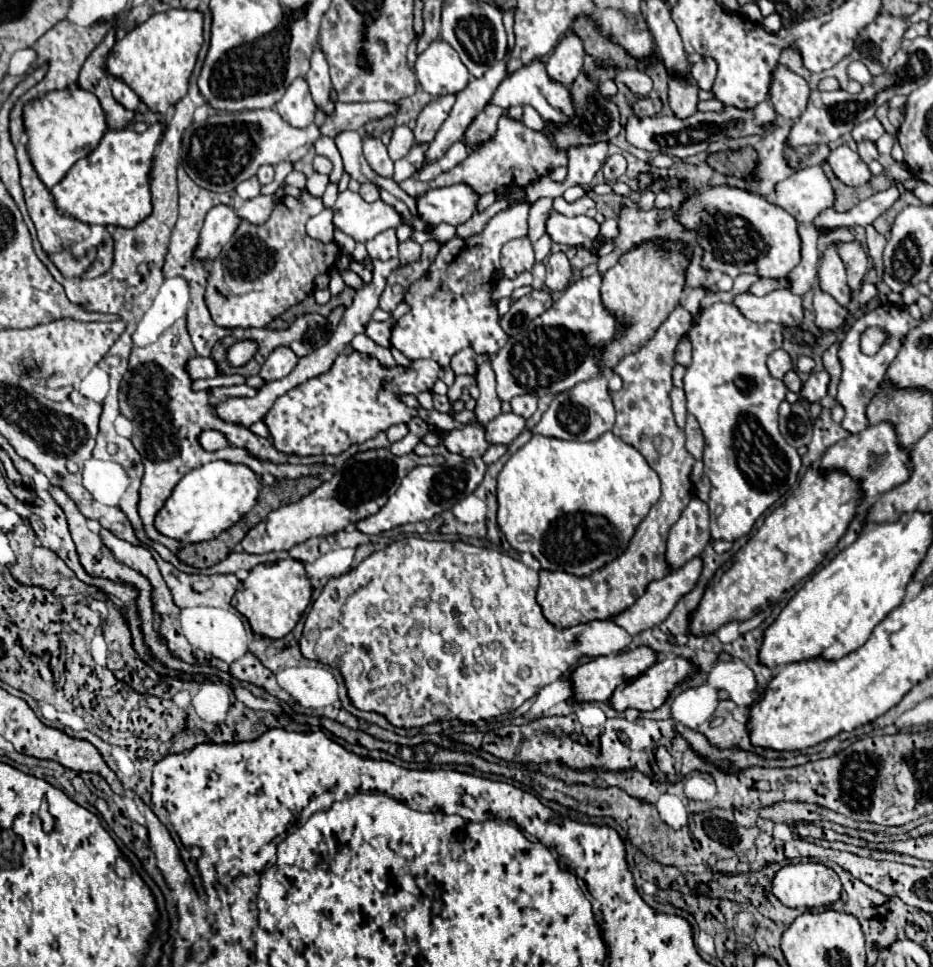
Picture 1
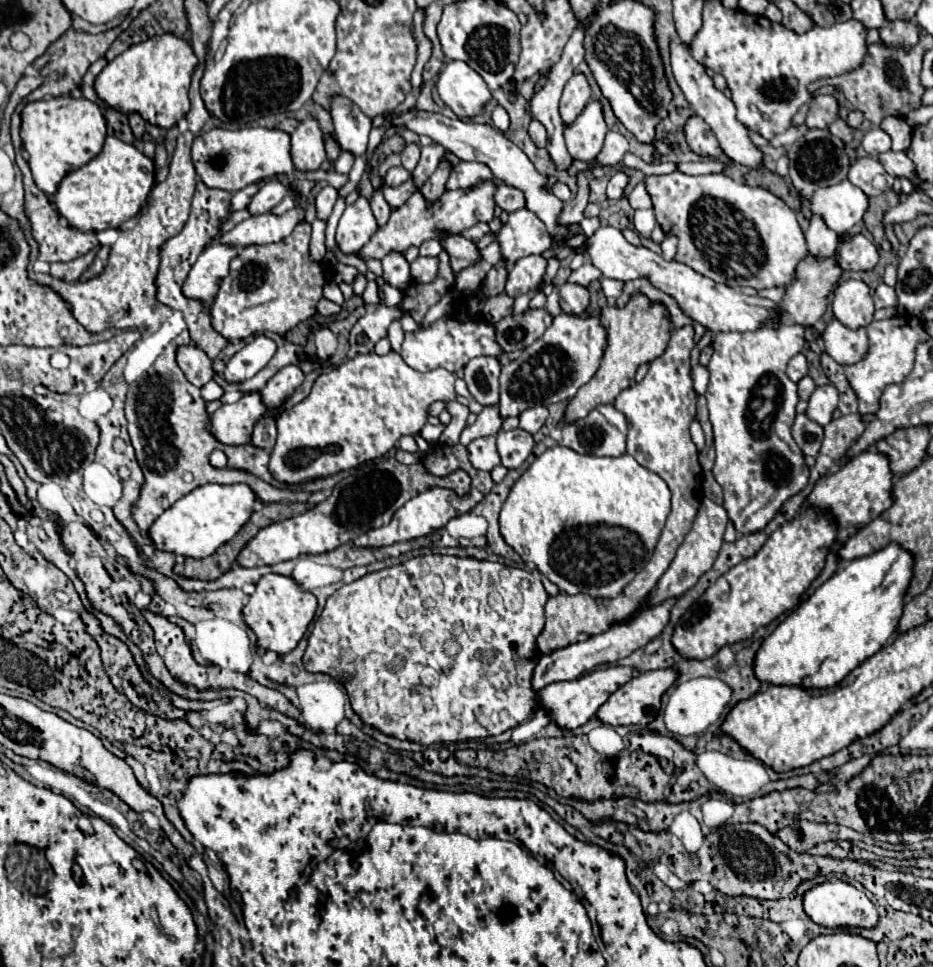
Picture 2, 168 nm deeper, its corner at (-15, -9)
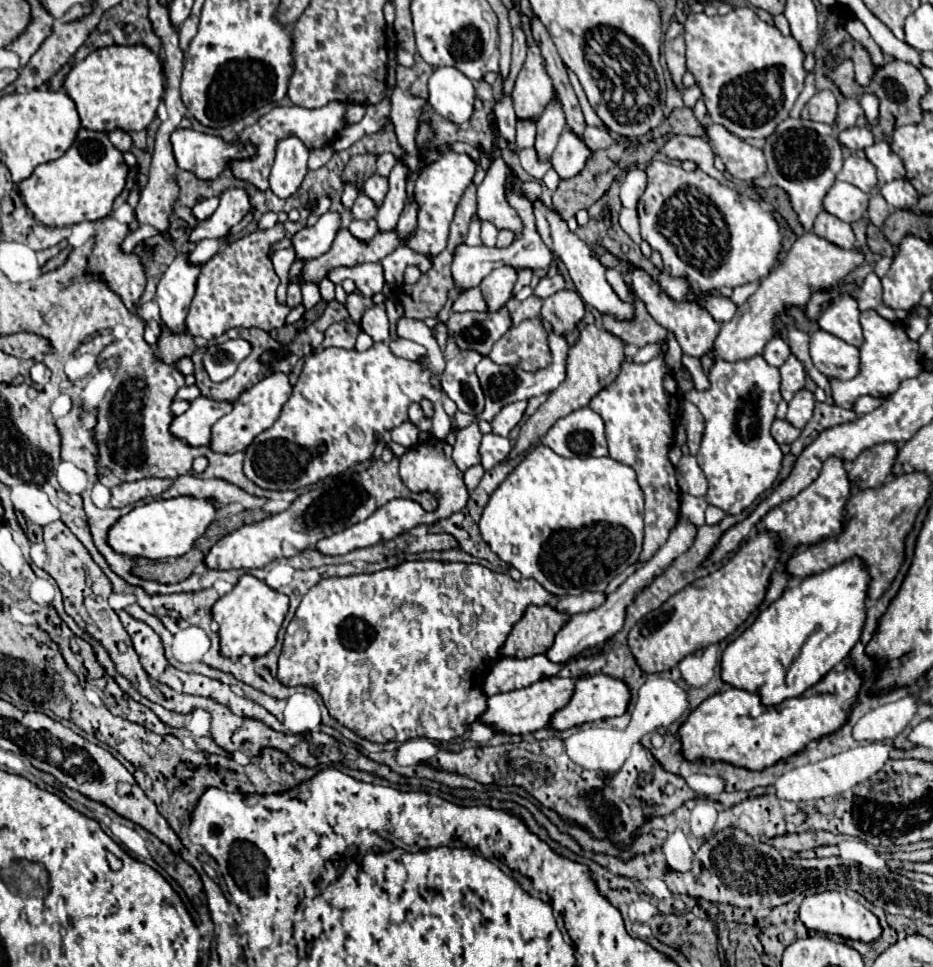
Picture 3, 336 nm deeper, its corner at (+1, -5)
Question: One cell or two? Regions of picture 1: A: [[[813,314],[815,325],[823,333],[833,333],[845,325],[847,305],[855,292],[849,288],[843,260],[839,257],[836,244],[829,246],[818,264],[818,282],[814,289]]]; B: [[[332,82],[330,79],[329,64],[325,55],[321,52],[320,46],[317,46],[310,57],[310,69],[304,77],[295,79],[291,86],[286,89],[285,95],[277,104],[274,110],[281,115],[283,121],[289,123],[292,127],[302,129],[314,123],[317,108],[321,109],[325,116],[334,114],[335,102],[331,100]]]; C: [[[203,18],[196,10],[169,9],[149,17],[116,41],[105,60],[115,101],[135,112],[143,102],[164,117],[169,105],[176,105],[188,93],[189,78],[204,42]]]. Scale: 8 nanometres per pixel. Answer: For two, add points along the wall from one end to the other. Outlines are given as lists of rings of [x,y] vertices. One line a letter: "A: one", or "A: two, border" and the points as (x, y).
A: two, border (817, 287), (830, 294), (844, 307)
B: two, border (304, 77), (311, 98), (318, 107)
C: two, border (111, 79), (113, 77), (120, 78), (137, 95), (140, 101)

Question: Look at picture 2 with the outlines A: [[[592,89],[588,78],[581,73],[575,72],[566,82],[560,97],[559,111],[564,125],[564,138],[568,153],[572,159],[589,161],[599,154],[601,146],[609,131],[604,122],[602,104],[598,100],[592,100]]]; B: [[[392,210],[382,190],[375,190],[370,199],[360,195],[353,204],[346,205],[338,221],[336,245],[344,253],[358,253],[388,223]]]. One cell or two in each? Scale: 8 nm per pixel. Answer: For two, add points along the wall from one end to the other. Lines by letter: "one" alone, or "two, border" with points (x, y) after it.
A: two, border (590, 98), (579, 113), (564, 125)
B: two, border (369, 199), (368, 202), (373, 217), (381, 226)

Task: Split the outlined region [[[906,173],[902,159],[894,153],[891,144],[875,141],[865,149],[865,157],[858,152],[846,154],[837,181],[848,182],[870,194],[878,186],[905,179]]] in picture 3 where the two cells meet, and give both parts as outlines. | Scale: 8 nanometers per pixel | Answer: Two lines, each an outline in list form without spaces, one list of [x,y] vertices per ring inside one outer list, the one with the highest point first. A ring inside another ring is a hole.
[[[875,141],[865,149],[865,158],[870,160],[877,171],[879,186],[897,179],[905,179],[906,170],[902,159],[894,153],[891,144]]]
[[[858,152],[846,154],[842,171],[837,175],[837,181],[853,184],[865,194],[873,193],[879,186],[876,167],[870,160],[861,157]]]

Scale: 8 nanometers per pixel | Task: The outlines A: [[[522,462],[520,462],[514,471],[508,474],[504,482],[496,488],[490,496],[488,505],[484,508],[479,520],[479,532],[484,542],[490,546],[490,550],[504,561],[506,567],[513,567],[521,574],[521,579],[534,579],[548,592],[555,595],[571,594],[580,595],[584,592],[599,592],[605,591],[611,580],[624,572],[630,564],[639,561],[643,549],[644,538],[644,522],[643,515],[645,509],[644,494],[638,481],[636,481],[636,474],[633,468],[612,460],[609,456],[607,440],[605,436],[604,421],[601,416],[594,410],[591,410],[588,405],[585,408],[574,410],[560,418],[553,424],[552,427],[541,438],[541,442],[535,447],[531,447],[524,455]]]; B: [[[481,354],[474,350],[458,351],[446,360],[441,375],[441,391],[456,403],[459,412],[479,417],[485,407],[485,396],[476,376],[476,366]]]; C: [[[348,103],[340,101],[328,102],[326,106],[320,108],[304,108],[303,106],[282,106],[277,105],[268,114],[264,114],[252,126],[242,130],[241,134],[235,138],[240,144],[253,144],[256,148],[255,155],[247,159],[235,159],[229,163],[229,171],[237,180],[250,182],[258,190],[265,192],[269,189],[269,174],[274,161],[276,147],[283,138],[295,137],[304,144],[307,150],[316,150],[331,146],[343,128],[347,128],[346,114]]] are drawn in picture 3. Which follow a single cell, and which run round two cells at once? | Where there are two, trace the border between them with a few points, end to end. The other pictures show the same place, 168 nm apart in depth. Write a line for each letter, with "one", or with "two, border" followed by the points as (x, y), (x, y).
A: two, border (541, 442), (564, 457), (608, 455)
B: one
C: one

